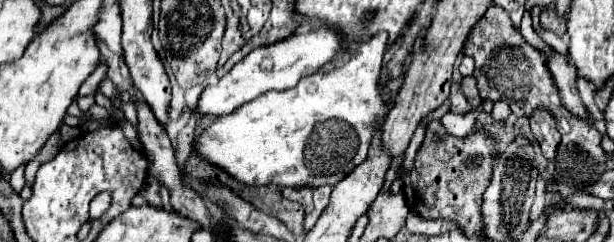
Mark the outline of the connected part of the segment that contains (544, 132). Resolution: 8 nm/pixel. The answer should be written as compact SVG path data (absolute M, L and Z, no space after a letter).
M535 109L529 117L529 125L531 125L531 131L533 131L535 139L541 145L541 151L543 151L545 159L553 161L555 159L555 149L561 141L561 135L557 131L557 121L547 111Z

